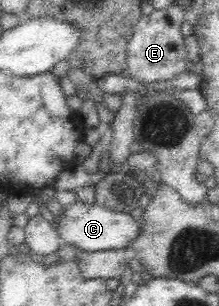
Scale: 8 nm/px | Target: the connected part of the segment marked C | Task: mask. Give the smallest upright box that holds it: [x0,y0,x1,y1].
[56,202,144,252]

